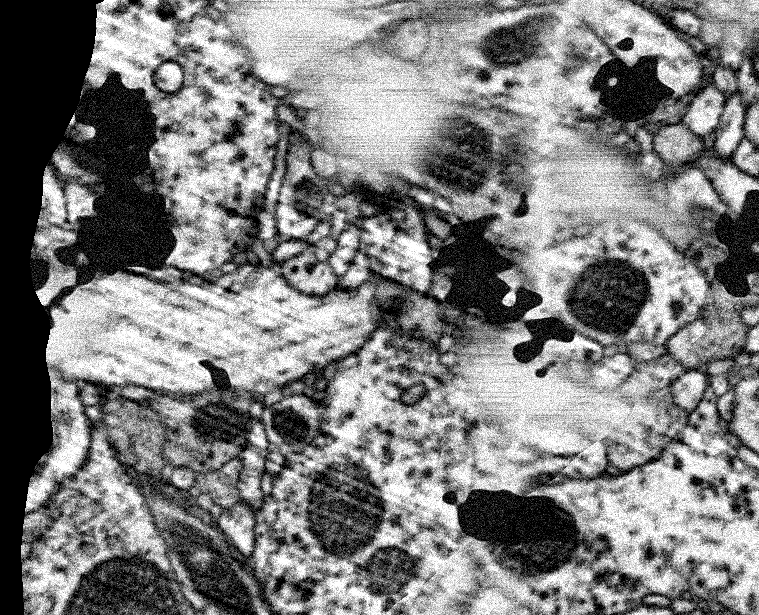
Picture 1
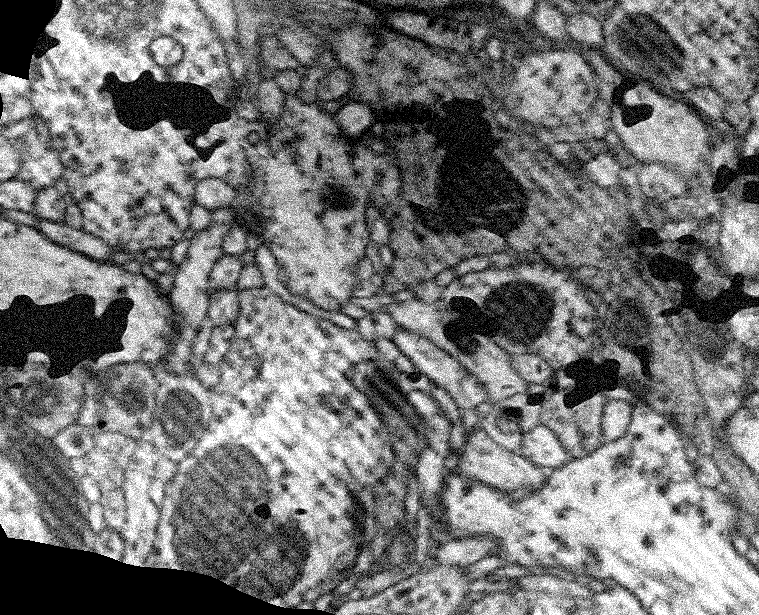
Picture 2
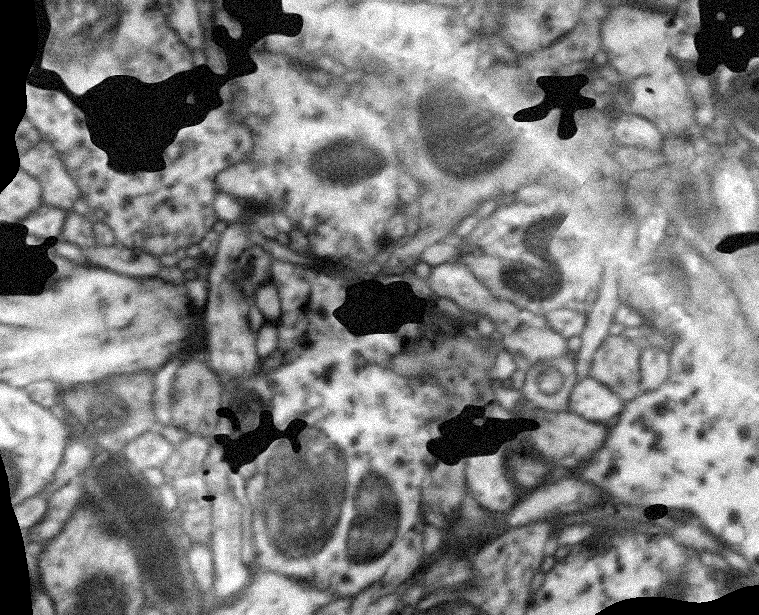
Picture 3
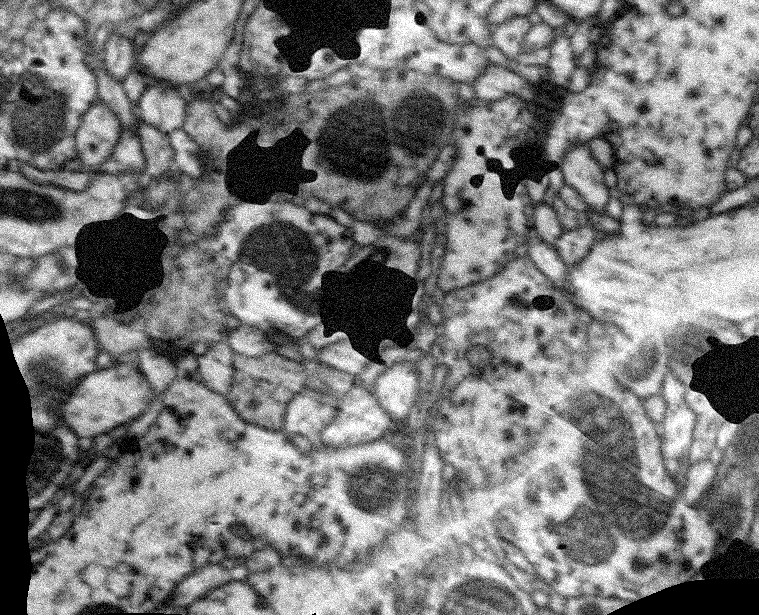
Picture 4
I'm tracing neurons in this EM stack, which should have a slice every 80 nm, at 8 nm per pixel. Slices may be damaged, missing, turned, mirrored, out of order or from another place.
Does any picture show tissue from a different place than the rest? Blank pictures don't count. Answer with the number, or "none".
none

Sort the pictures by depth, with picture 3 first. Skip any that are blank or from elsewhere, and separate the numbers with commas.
3, 2, 4, 1

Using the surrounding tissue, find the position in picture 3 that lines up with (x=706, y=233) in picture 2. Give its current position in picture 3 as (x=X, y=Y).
(x=691, y=167)

